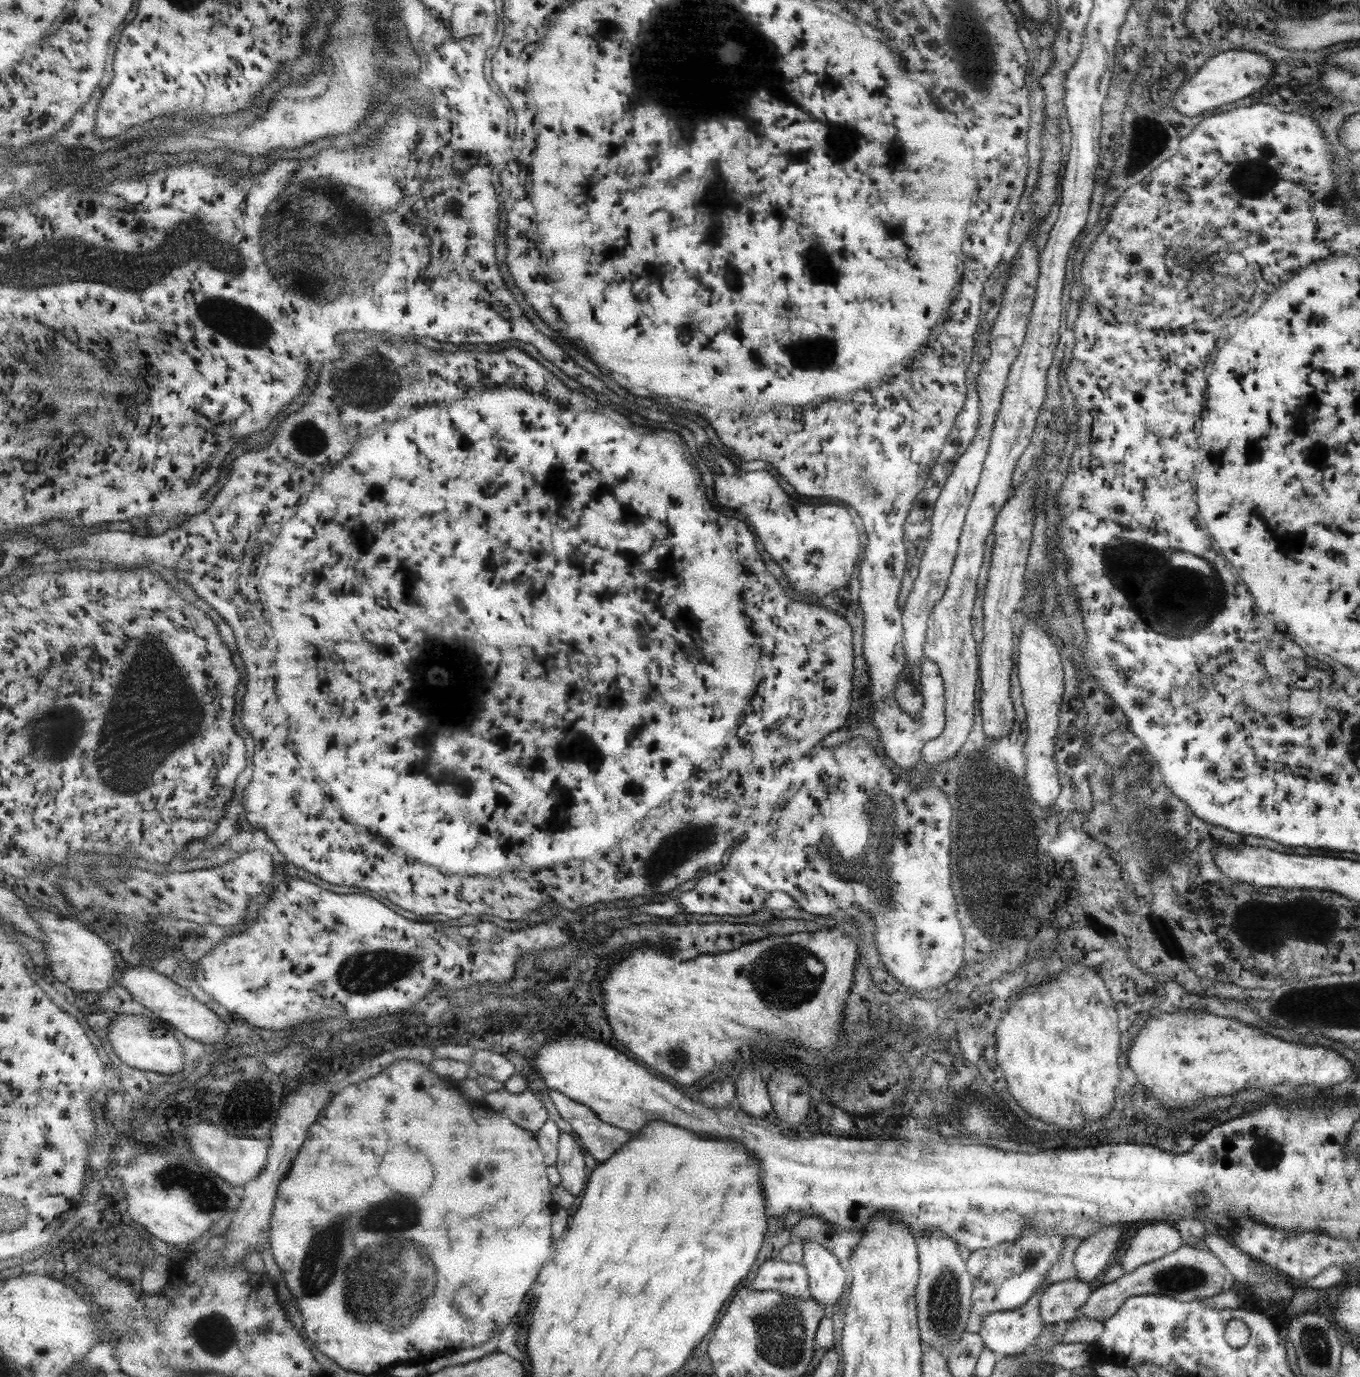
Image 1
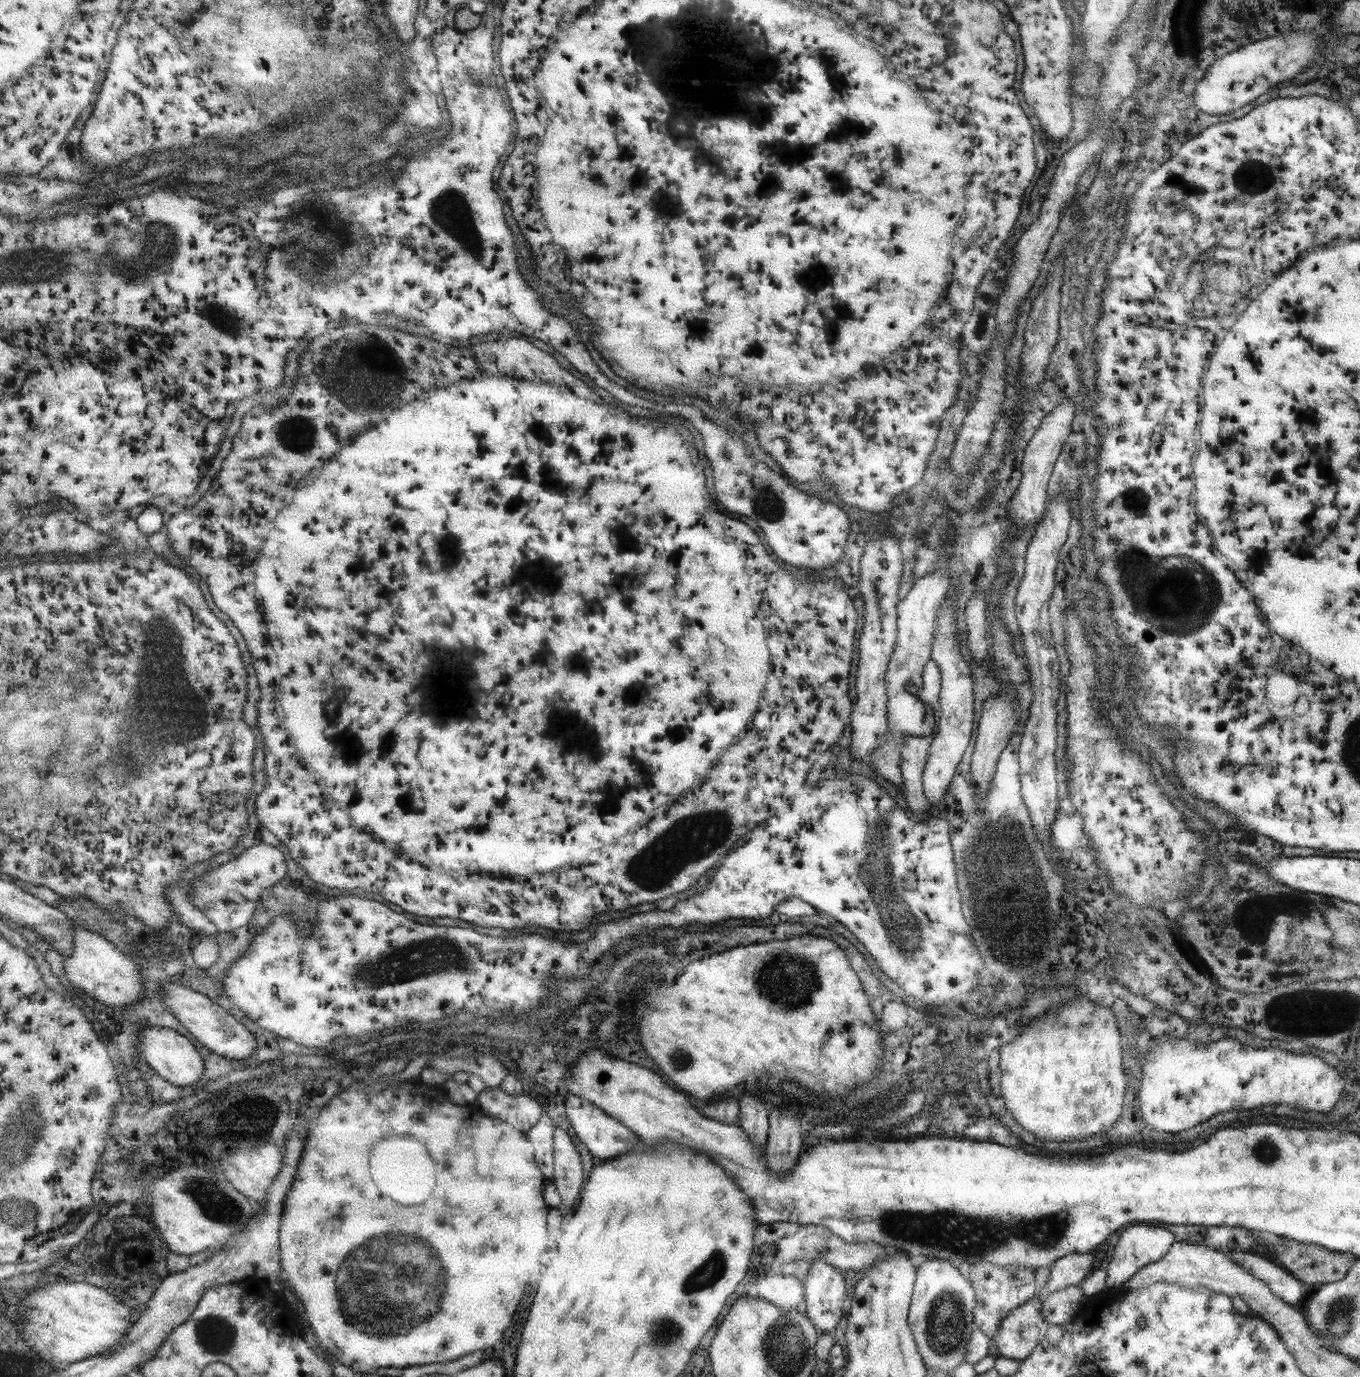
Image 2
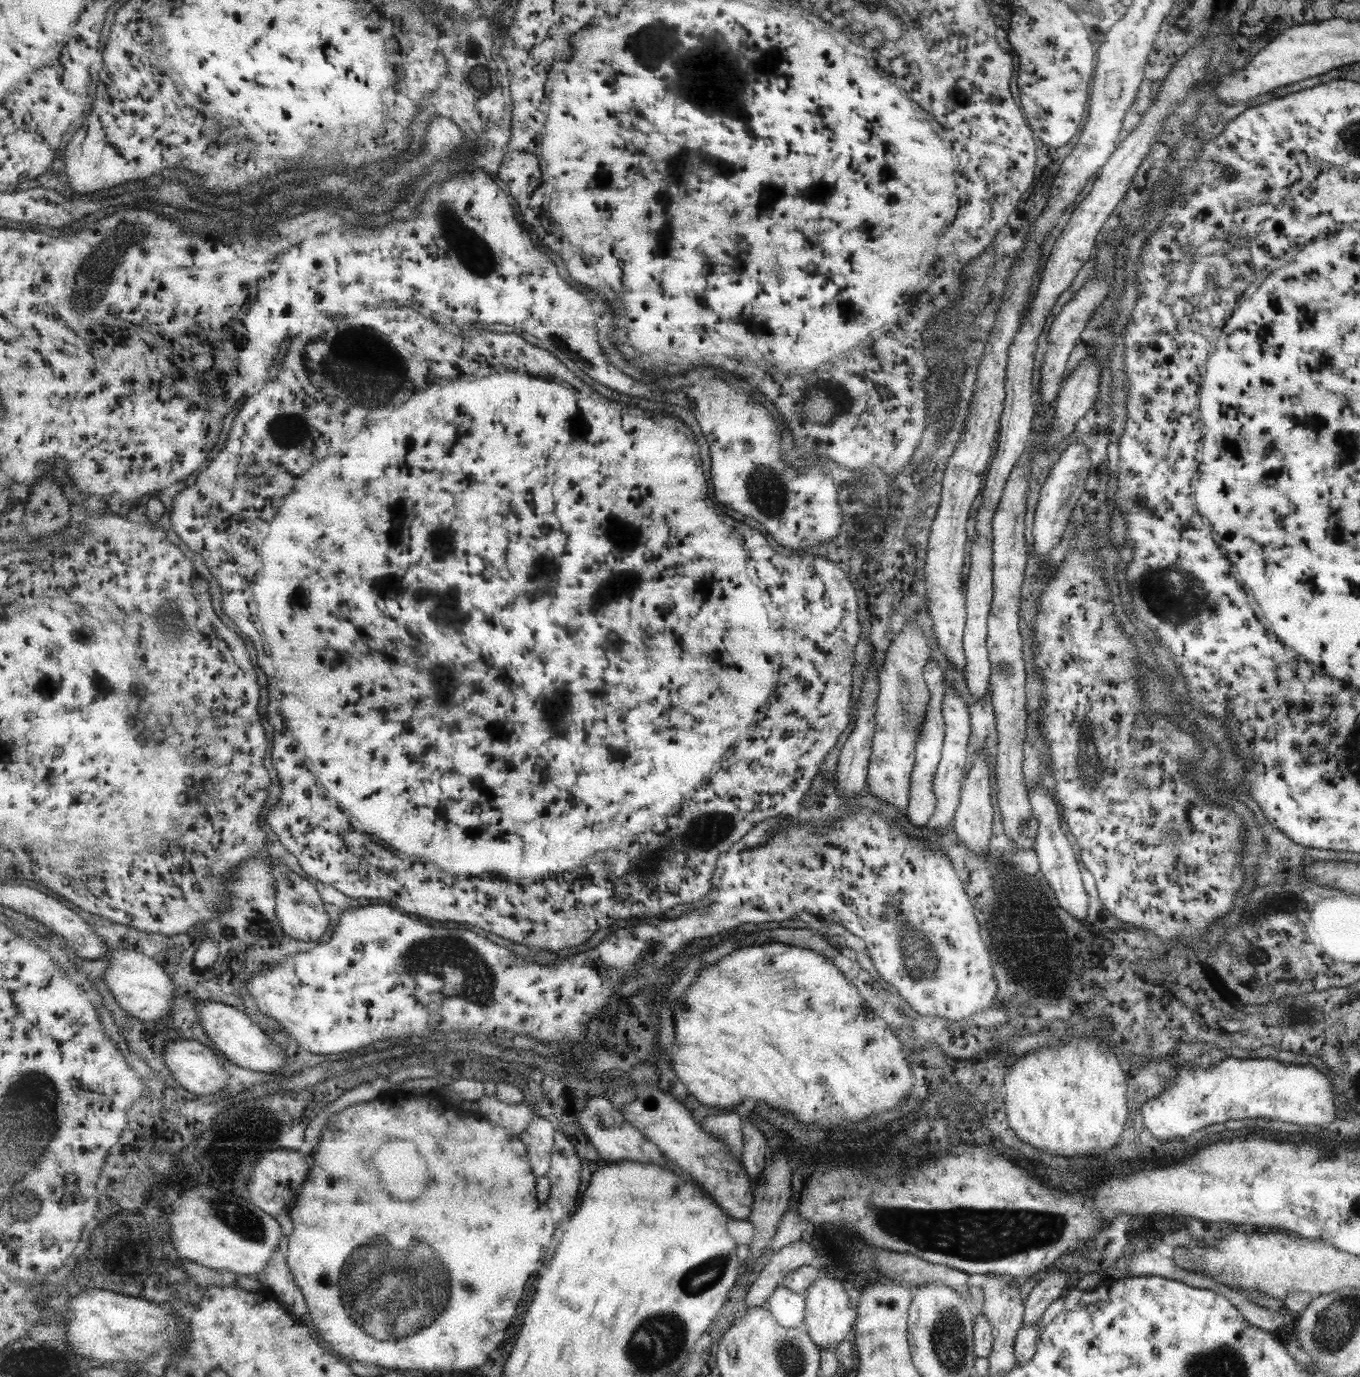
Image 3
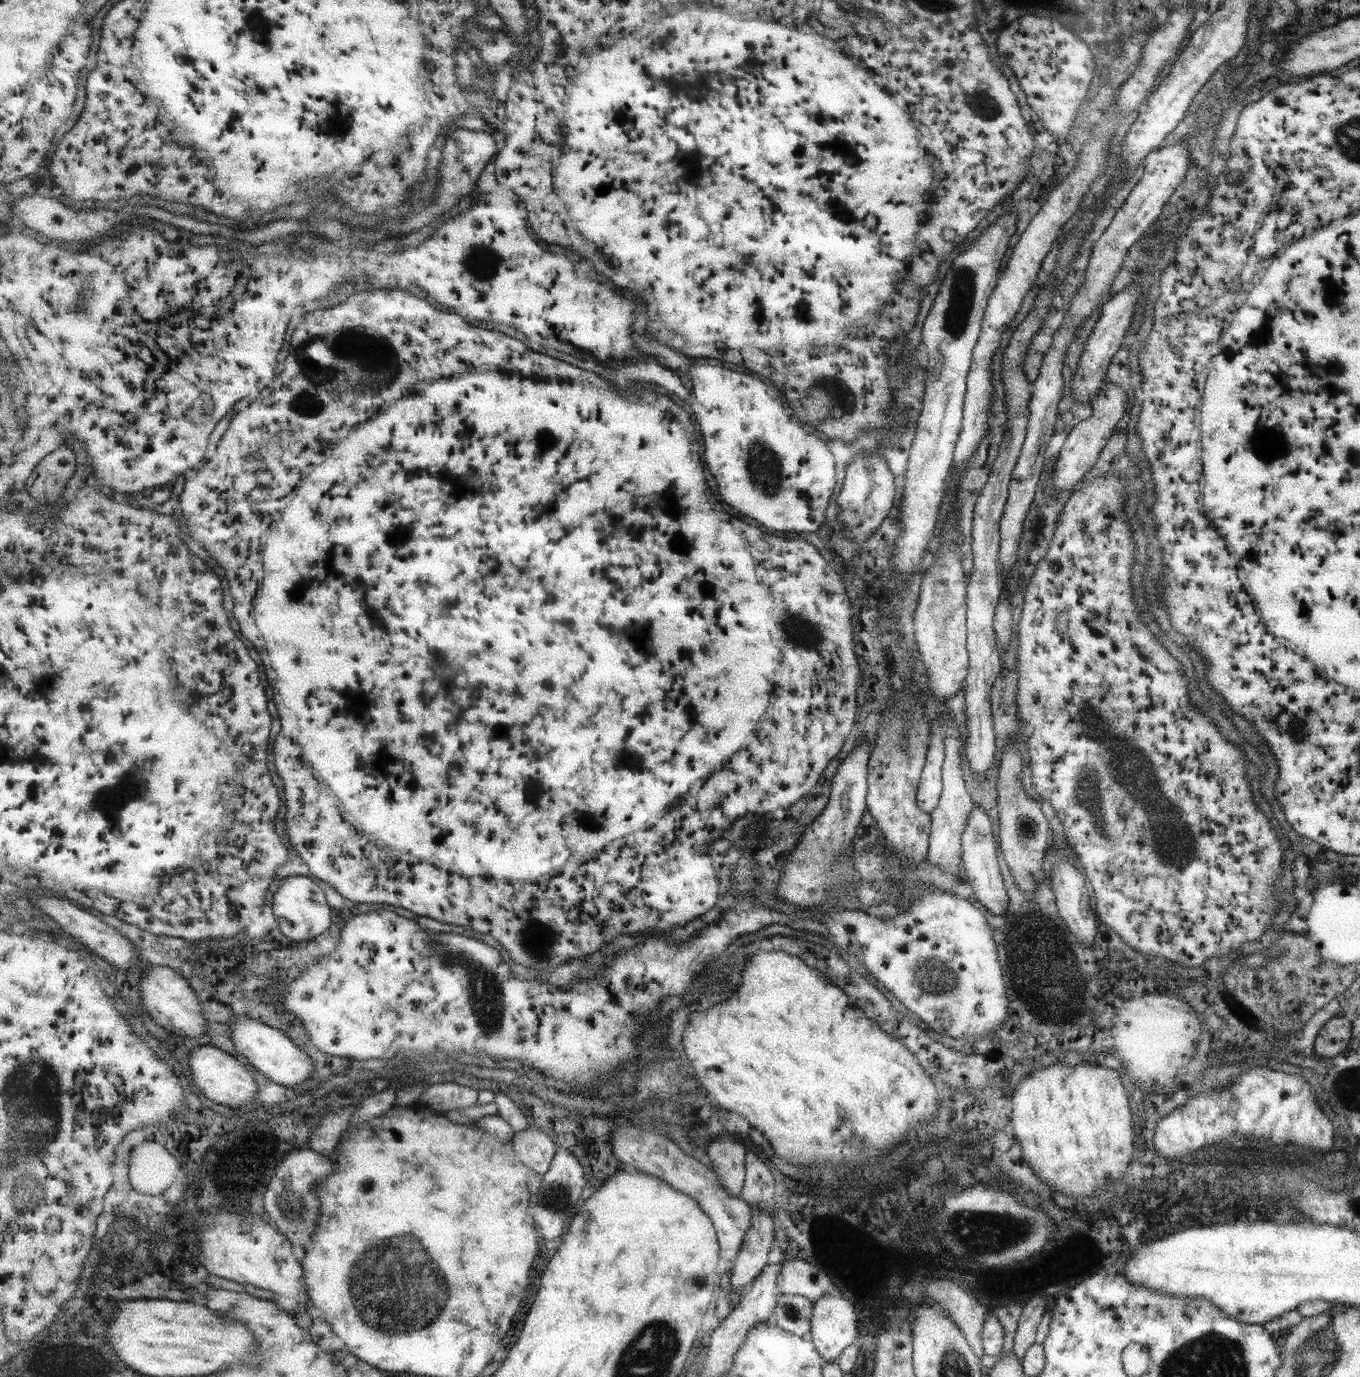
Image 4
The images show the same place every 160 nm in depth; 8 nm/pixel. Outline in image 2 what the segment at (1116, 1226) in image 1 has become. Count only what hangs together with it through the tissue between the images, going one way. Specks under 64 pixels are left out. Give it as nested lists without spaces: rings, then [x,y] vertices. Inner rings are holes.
[[[1093,1251],[1086,1253],[1067,1253],[1052,1263],[1049,1281],[1039,1293],[1034,1296],[1043,1302],[1055,1290],[1063,1290],[1066,1286],[1075,1286],[1083,1282],[1093,1271]]]

